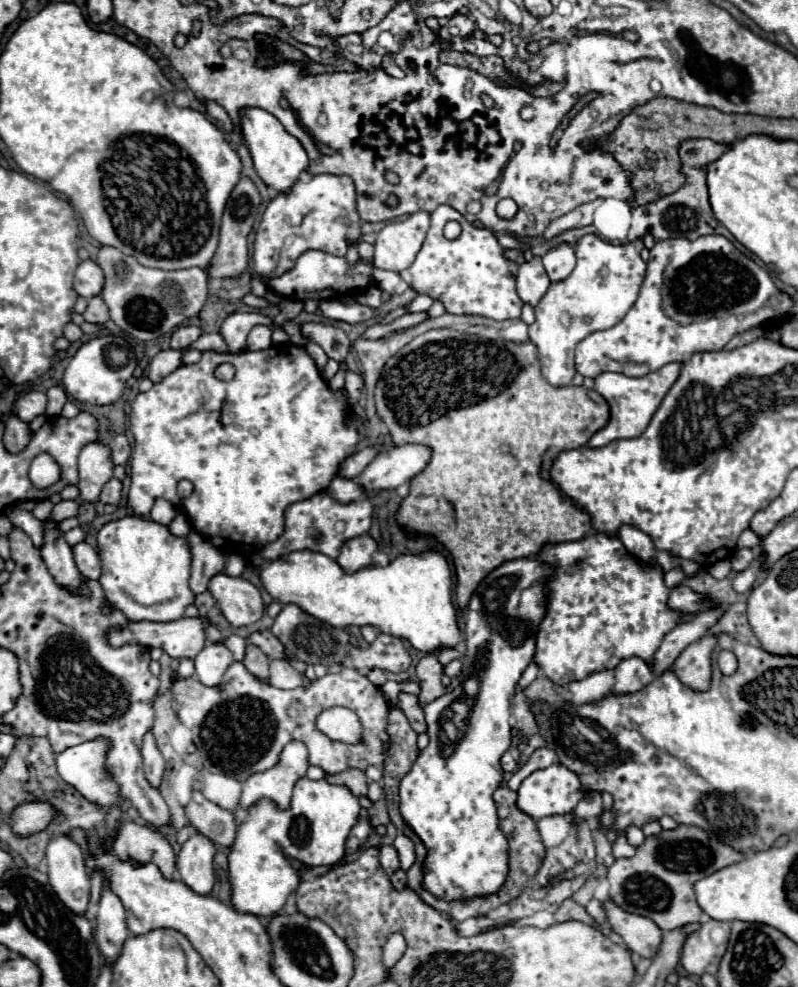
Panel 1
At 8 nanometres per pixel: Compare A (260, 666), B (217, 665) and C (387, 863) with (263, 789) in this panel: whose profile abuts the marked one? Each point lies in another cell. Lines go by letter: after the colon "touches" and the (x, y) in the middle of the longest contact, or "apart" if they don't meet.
A: apart
B: apart
C: apart

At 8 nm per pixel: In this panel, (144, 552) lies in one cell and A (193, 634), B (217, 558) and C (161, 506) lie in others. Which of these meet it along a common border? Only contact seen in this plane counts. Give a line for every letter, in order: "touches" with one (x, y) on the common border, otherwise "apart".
A: touches (156, 621)
B: touches (190, 567)
C: touches (158, 522)

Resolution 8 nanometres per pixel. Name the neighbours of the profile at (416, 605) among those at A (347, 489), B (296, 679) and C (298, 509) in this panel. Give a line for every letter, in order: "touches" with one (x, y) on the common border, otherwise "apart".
A: apart
B: apart
C: touches (301, 550)

